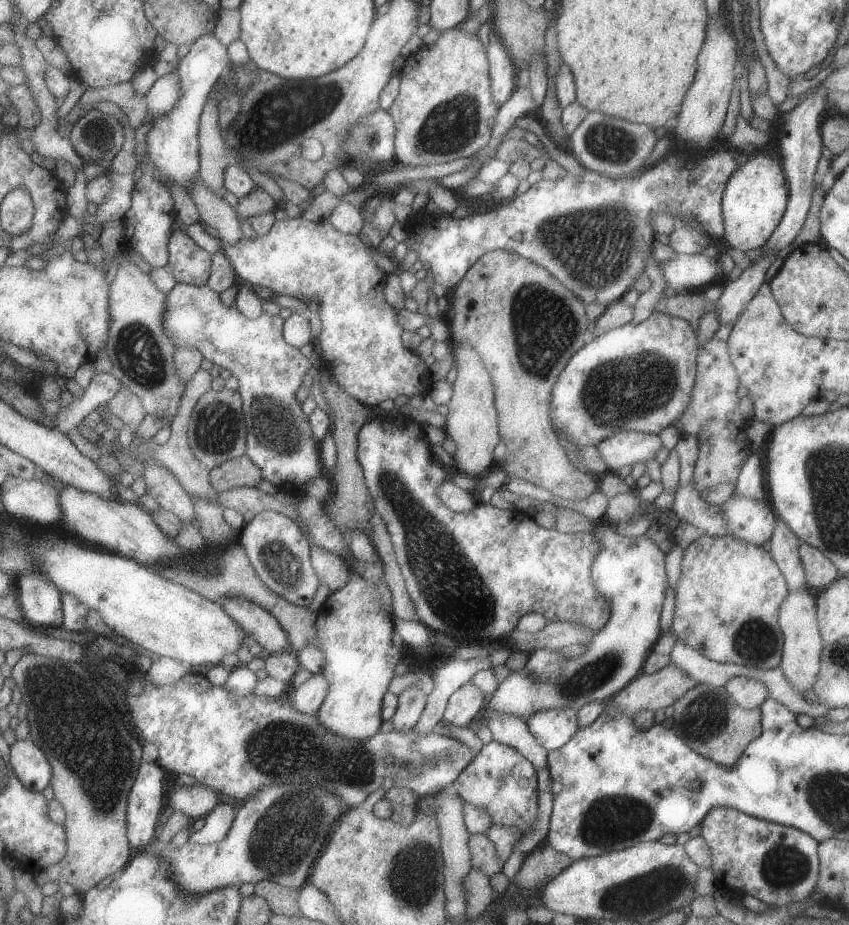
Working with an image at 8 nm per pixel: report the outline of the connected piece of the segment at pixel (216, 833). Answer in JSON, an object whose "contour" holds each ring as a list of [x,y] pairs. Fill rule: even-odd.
{"contour":[[[231,802],[219,803],[215,810],[206,816],[204,829],[191,833],[190,839],[201,846],[220,843],[233,828],[237,815],[238,810]]]}

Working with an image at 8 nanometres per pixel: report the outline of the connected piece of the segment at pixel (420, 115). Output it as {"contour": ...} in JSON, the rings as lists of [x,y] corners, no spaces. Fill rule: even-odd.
{"contour":[[[459,26],[441,31],[432,45],[423,45],[411,56],[404,57],[404,63],[399,70],[398,77],[400,78],[398,93],[393,99],[393,106],[390,108],[389,112],[393,115],[394,120],[394,152],[399,164],[412,167],[423,167],[427,165],[438,165],[439,163],[448,163],[452,160],[460,159],[461,157],[473,157],[488,143],[492,133],[492,126],[496,119],[495,115],[500,106],[493,100],[490,89],[490,78],[488,75],[486,49],[483,48],[483,44],[479,41],[476,34],[470,34],[469,36],[467,33],[461,31]]]}

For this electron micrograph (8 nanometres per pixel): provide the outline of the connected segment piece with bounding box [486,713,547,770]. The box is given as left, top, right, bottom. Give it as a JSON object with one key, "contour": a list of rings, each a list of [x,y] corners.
{"contour":[[[490,713],[486,715],[486,719],[493,741],[512,746],[536,770],[546,766],[547,752],[529,732],[526,719],[517,715],[502,715],[501,713]]]}

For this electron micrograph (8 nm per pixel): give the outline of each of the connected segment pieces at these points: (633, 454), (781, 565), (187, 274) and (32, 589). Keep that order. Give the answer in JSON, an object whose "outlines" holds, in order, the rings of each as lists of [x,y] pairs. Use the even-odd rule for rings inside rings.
{"outlines":[[[[619,431],[611,435],[608,439],[602,440],[596,444],[598,454],[603,462],[608,466],[611,472],[614,472],[621,466],[631,466],[634,462],[642,462],[654,458],[655,453],[663,447],[658,434],[640,433],[637,431]]],[[[777,518],[774,531],[770,536],[768,552],[784,576],[789,591],[808,590],[798,553],[800,543],[787,525]]],[[[175,231],[168,246],[168,266],[179,283],[197,286],[208,284],[212,275],[212,253],[202,247],[189,233]]],[[[41,570],[27,571],[18,580],[25,622],[38,627],[63,627],[64,604],[56,584]]]]}

